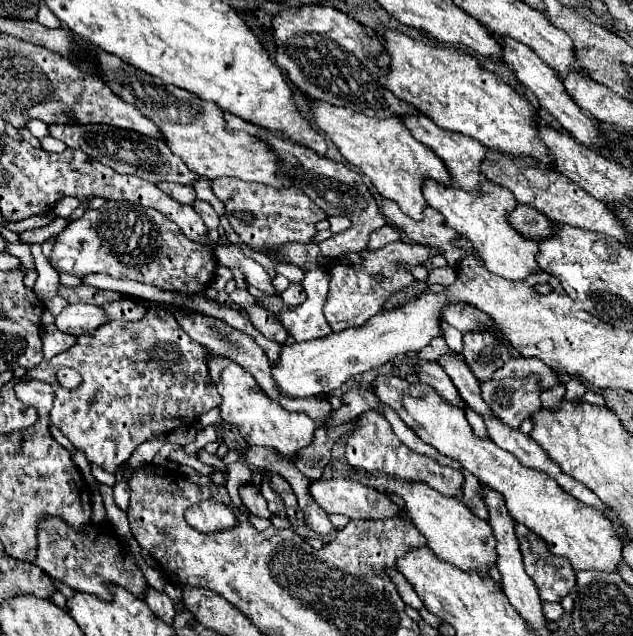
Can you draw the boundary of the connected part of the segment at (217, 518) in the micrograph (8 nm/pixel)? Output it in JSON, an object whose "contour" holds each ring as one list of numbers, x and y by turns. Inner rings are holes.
{"contour":[[212,499,212,501,196,503,196,507,190,507,186,511,186,521,198,531,210,533,210,531,234,527,236,517,234,517,234,513,230,511,228,505]]}

